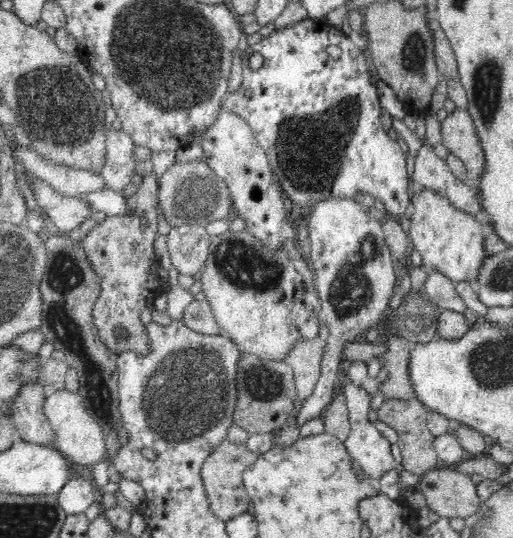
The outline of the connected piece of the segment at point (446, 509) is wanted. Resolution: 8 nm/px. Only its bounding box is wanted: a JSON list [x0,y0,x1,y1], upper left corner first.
[416,469,484,521]

